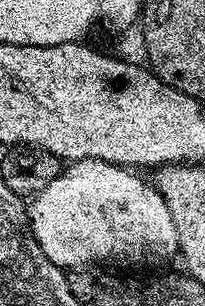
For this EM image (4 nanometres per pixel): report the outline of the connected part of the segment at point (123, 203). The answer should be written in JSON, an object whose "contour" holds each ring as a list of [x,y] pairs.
{"contour":[[[89,157],[81,161],[73,161],[67,167],[61,168],[58,179],[54,179],[54,183],[50,183],[43,191],[31,198],[28,209],[28,220],[32,222],[33,233],[42,247],[46,259],[50,259],[50,263],[54,263],[59,269],[67,271],[81,267],[96,267],[96,264],[160,265],[163,261],[170,260],[172,256],[175,258],[180,252],[180,244],[178,243],[178,227],[174,227],[174,215],[170,215],[170,207],[166,207],[166,199],[156,190],[155,184],[148,182],[147,185],[136,173],[139,172],[123,165],[111,165]]]}

